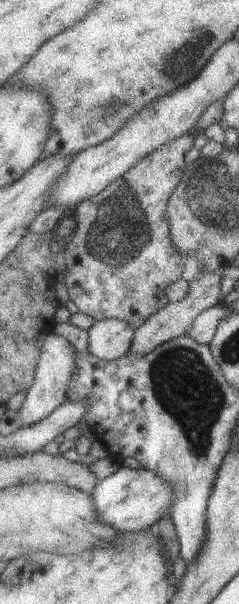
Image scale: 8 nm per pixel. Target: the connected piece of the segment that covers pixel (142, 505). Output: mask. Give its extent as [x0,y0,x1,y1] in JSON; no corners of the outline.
[90,467,174,533]

